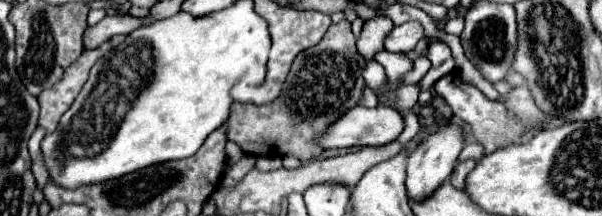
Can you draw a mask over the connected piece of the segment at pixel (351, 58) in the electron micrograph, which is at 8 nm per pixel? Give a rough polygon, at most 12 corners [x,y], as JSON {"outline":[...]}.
{"outline":[[351,22],[295,58],[283,92],[233,104],[227,140],[255,156],[323,150],[359,104],[365,58]]}

